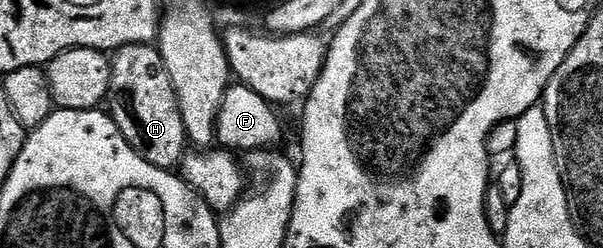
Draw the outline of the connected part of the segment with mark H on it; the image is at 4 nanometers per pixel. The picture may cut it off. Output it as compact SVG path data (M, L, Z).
M133 43L118 47L110 60L106 105L118 131L128 141L129 147L150 164L162 170L175 168L181 162L188 136L182 114L178 111L177 95L157 48Z

